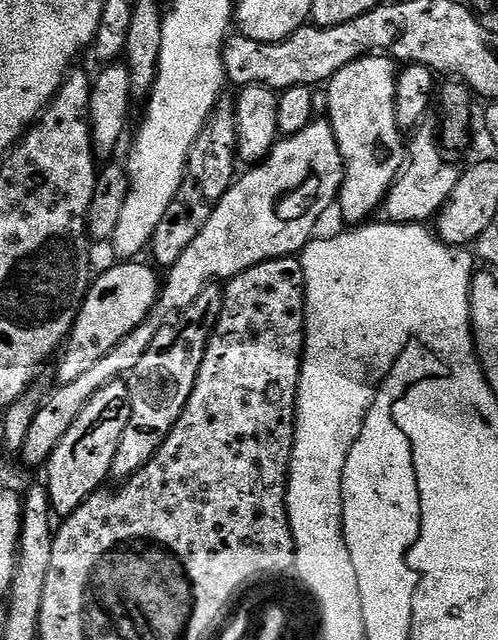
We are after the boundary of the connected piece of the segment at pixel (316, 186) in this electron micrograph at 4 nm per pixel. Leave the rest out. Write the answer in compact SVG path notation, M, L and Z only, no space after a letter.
M314 120L299 132L282 137L266 161L246 170L249 171L245 175L242 173L223 200L219 200L203 232L191 240L191 248L187 248L187 252L183 252L183 256L168 267L166 274L169 275L166 278L164 275L157 305L145 322L139 324L139 328L135 328L135 332L128 334L111 352L107 352L103 360L87 368L83 376L60 383L50 398L48 395L31 424L31 432L27 432L20 461L25 461L29 466L44 467L91 396L95 396L99 388L132 374L139 360L143 360L147 348L151 348L151 340L155 340L166 319L186 310L191 300L195 300L195 296L199 296L206 286L239 276L247 272L247 268L272 258L300 255L314 237L313 229L317 221L328 212L329 205L332 207L336 203L337 195L341 193L341 182L345 179L345 161L339 152L335 132L325 120Z

